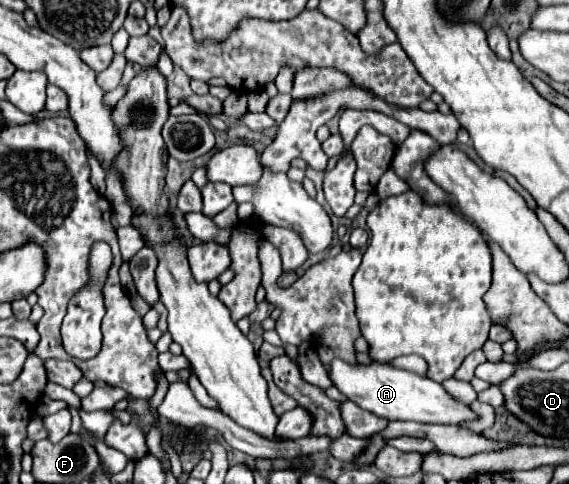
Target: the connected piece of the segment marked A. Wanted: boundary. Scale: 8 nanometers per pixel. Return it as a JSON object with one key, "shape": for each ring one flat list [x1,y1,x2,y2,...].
{"shape":[[333,359,329,369,329,379,333,385,355,405,361,409,375,413,387,421,417,421,417,423,443,423,443,425,459,425,469,419,477,419,477,415,463,403,455,401,441,383,417,375,413,371,405,371,399,367,391,367,389,363,373,361,369,365,363,363,347,363,341,359]]}

